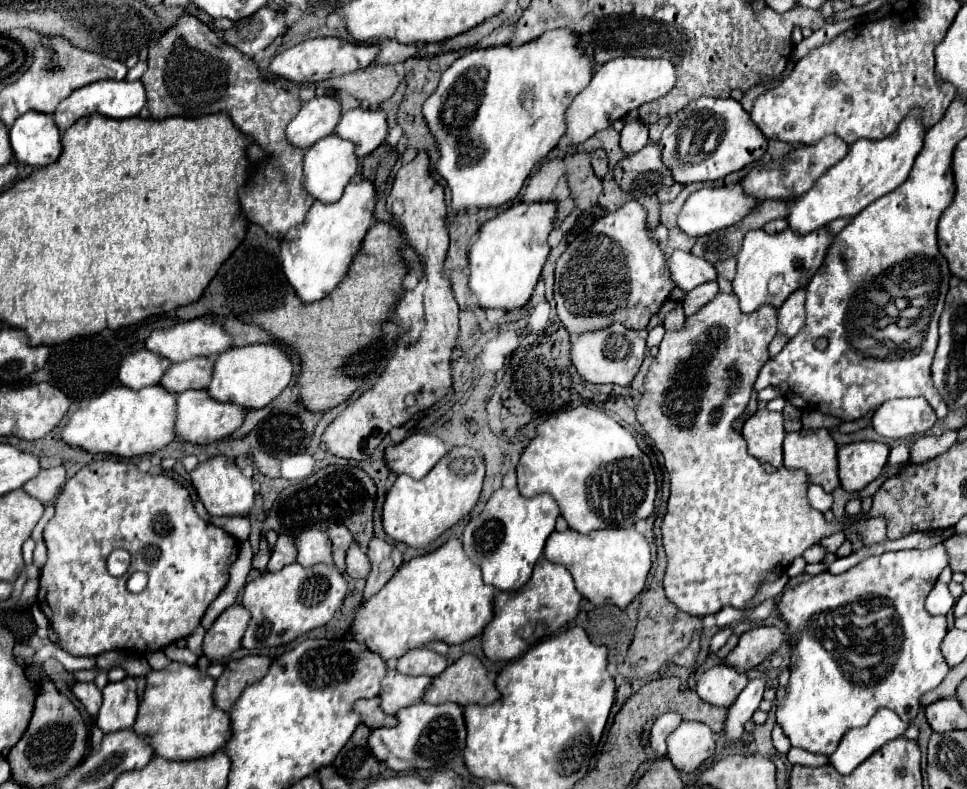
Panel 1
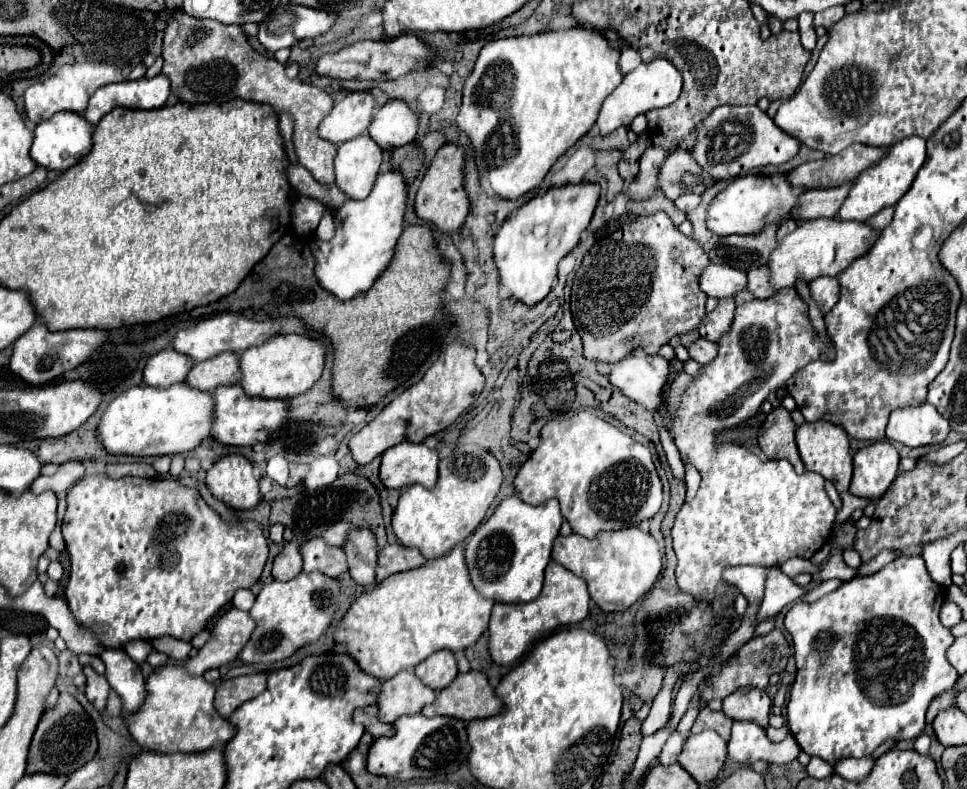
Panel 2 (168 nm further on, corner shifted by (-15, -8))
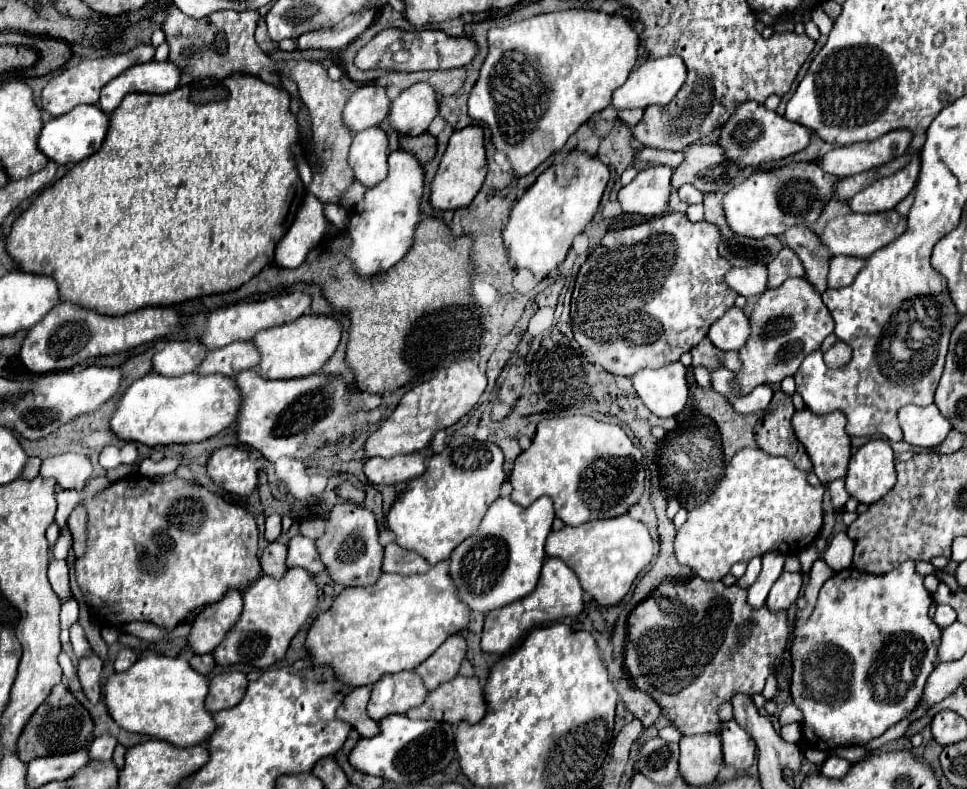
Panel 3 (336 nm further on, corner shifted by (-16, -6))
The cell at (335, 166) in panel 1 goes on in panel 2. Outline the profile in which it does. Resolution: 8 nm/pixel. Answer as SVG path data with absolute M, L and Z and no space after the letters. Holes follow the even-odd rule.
M369 136L339 144L335 154L335 186L351 200L363 200L379 174L383 152Z

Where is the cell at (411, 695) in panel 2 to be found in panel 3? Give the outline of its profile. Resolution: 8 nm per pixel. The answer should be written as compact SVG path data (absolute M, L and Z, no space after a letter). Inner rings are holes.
M398 672L398 674L384 674L372 686L372 696L368 702L368 716L372 720L382 720L388 714L404 714L410 708L416 708L424 702L428 690L418 674Z

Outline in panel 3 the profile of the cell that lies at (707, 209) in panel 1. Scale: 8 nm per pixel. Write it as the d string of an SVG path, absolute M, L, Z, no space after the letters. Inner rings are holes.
M790 162L768 172L754 172L746 182L732 188L724 196L724 212L730 228L748 238L780 236L786 228L798 224L812 224L820 218L826 202L832 198L836 186L834 174L824 174L816 162Z

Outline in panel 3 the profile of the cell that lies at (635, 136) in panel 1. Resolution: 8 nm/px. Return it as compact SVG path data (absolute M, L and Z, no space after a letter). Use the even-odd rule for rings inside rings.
M654 166L638 172L638 176L618 192L622 210L642 216L664 214L670 198L670 178L672 170L668 166Z

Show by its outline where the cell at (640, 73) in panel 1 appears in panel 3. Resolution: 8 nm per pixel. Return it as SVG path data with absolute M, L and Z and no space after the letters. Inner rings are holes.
M664 56L664 58L648 58L640 68L632 70L628 80L614 92L612 106L616 110L624 108L646 108L650 104L668 104L686 80L686 66L680 56Z

